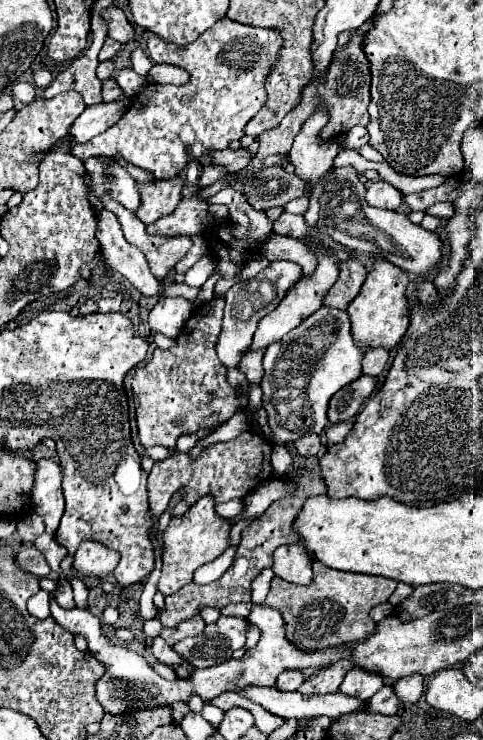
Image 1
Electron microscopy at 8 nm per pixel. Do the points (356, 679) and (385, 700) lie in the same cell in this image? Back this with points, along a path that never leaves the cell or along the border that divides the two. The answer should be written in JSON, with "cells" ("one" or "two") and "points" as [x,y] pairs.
{"cells":"two","points":[[364,703],[367,703],[375,694],[378,694],[386,686],[387,682]]}

